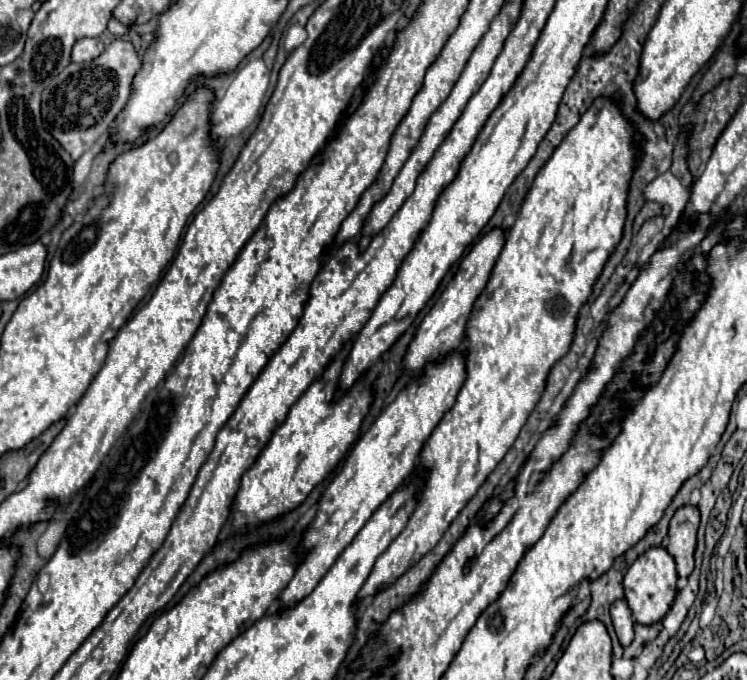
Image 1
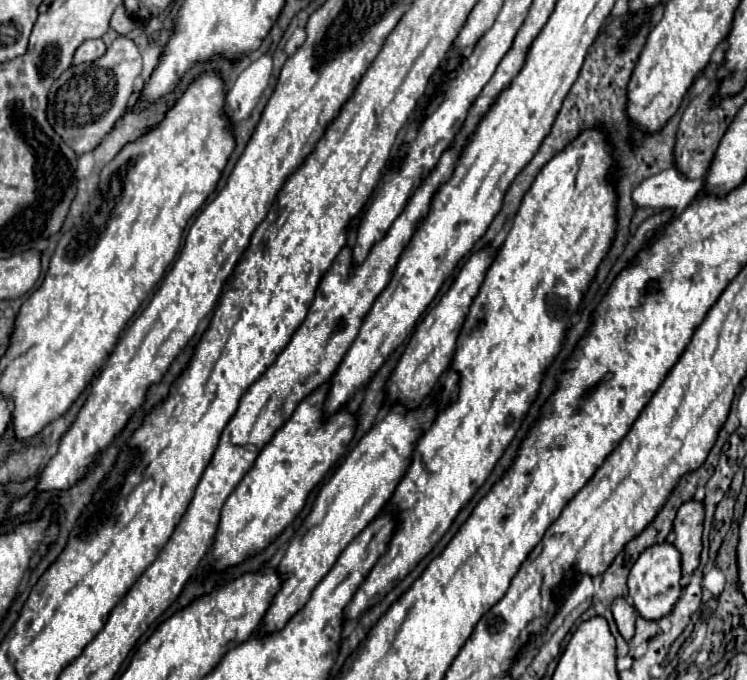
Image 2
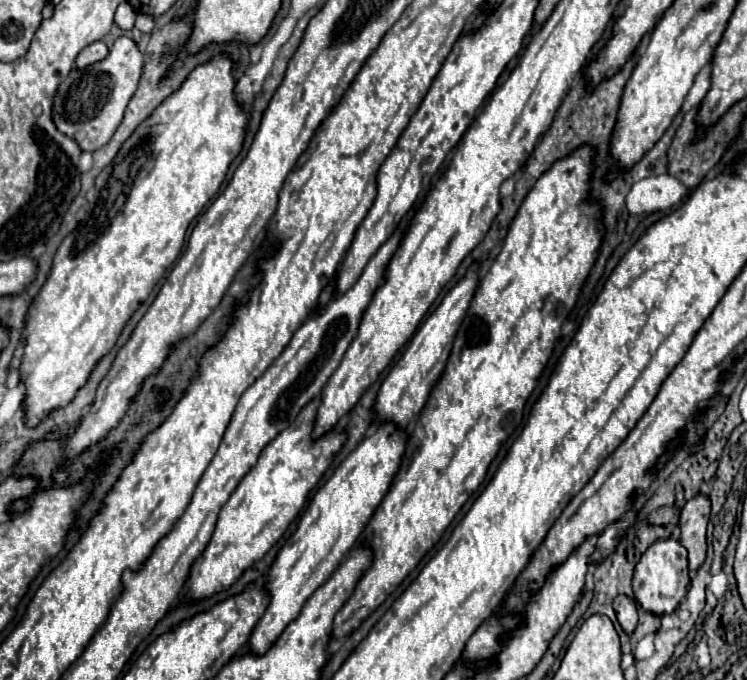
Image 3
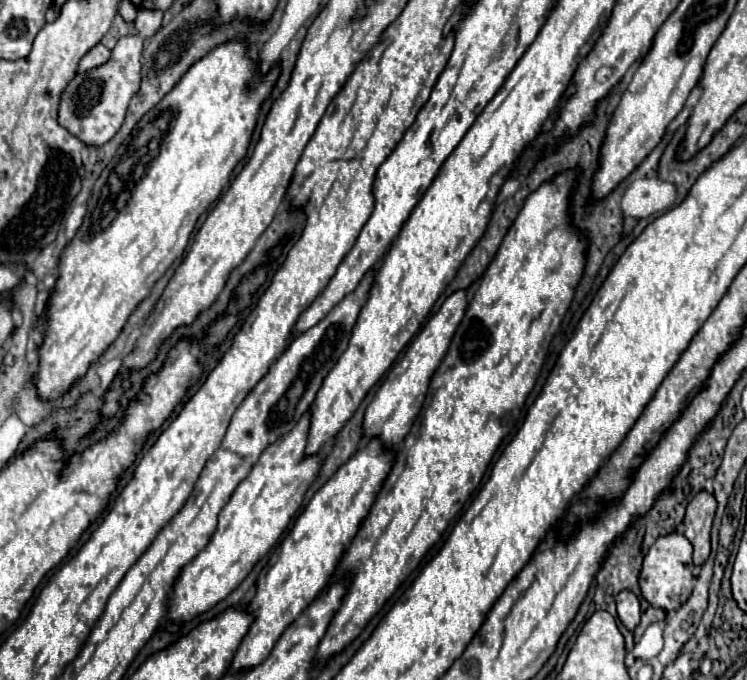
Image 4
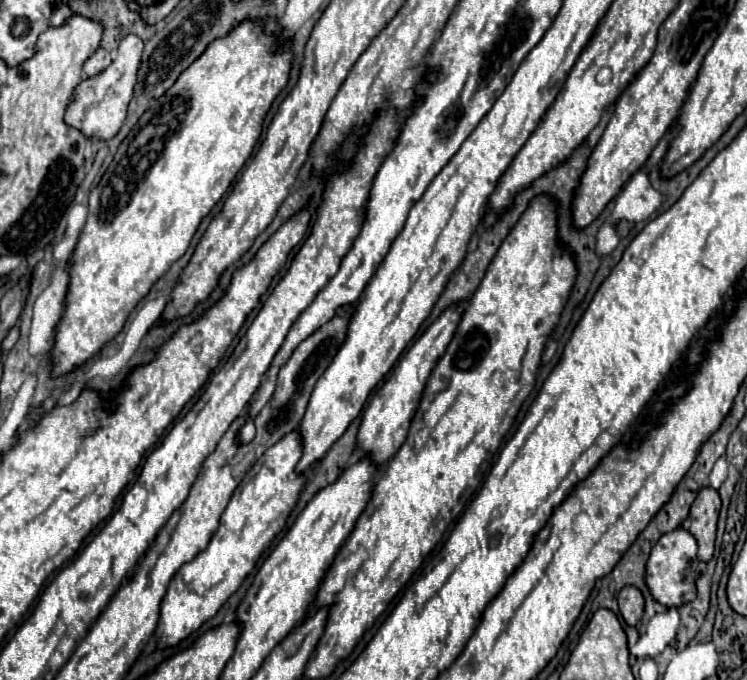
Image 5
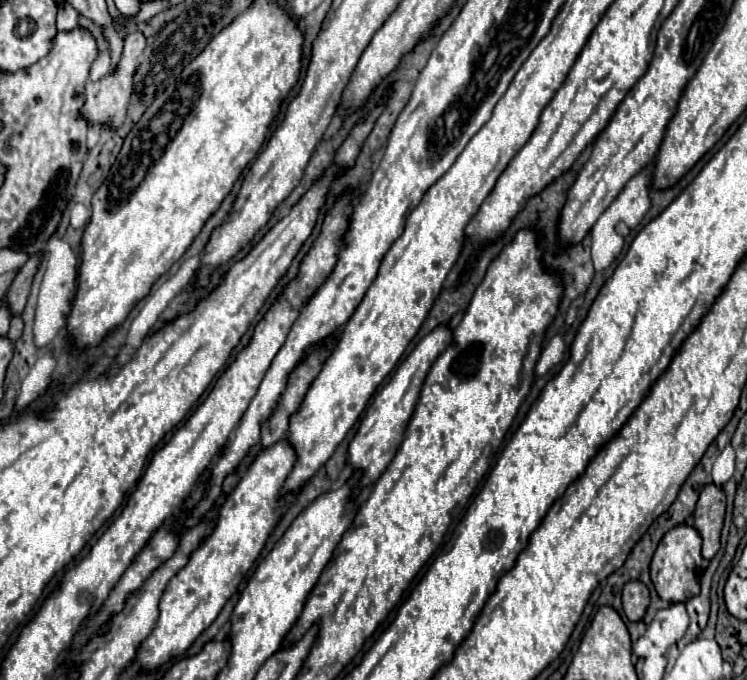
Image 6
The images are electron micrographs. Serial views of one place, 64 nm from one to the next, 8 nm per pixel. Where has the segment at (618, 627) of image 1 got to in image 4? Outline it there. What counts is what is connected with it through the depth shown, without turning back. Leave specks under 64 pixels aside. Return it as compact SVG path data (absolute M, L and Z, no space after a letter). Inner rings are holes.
M622 590L616 596L616 608L618 608L618 618L628 630L634 630L640 622L640 600L634 592Z

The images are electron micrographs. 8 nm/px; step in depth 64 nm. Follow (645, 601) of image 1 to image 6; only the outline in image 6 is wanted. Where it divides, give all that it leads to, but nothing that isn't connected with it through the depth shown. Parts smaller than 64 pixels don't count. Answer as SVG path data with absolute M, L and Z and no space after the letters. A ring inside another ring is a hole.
M680 524L664 534L650 564L650 578L662 600L686 602L692 596L700 594L700 576L704 570L704 558L700 550L702 550L702 538L694 526Z

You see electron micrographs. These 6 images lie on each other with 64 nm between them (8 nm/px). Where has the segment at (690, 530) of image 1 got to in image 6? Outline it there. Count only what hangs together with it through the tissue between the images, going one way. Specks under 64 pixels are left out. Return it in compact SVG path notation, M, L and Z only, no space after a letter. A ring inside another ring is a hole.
M706 484L694 512L694 528L702 536L702 556L710 560L720 550L720 536L724 528L726 496L716 484Z

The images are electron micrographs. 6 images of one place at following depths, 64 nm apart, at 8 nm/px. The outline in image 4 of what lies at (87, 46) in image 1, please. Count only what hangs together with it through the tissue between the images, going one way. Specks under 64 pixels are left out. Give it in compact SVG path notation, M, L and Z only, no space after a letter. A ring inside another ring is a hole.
M98 44L98 46L94 46L94 48L82 58L82 62L80 62L80 72L84 74L84 70L92 70L92 68L96 68L96 66L102 66L104 62L108 62L108 58L110 58L110 50L108 50L106 46Z

